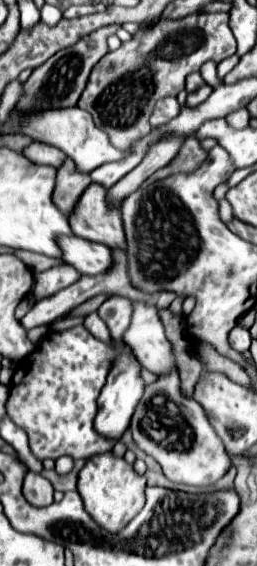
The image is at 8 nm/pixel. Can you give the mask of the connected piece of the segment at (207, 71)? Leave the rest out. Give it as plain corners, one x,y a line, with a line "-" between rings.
205,62
203,66
201,66
201,76
203,76
203,80
209,84
209,86
217,86
219,84
219,78
217,78
217,70
215,70
215,62

